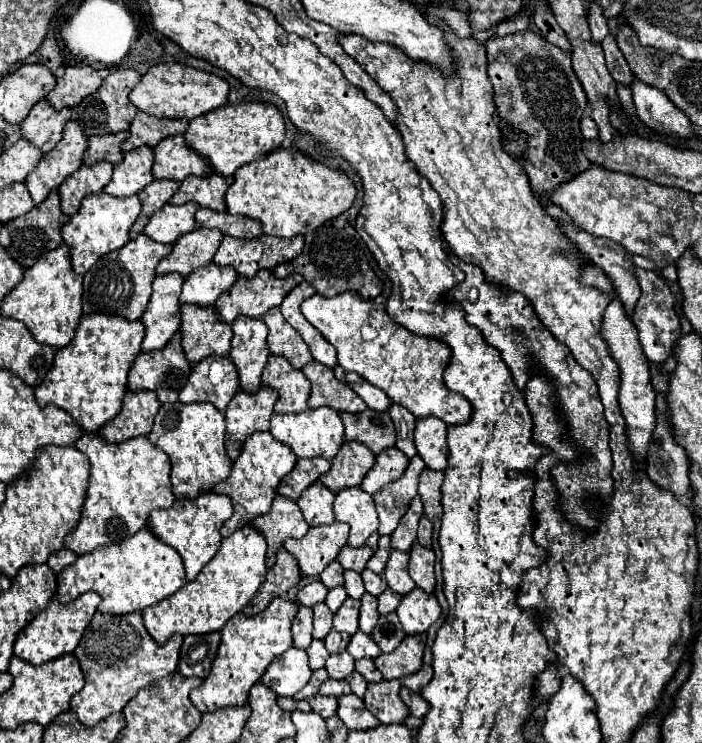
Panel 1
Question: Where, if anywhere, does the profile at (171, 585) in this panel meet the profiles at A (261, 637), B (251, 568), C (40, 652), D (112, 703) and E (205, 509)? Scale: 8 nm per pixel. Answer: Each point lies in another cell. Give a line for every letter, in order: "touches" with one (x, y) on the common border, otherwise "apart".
A: apart
B: touches (166, 597)
C: touches (78, 596)
D: touches (118, 614)
E: touches (172, 548)

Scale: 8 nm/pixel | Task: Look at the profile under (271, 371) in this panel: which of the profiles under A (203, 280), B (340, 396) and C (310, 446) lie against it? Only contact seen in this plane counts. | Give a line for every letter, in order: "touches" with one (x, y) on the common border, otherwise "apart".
A: apart
B: touches (310, 386)
C: touches (290, 412)

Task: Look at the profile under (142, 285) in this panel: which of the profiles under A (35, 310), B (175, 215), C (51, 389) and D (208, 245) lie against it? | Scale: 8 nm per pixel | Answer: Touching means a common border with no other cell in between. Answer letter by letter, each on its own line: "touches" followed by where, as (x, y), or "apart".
A: touches (81, 294)
B: touches (156, 240)
C: touches (111, 314)
D: touches (162, 259)

